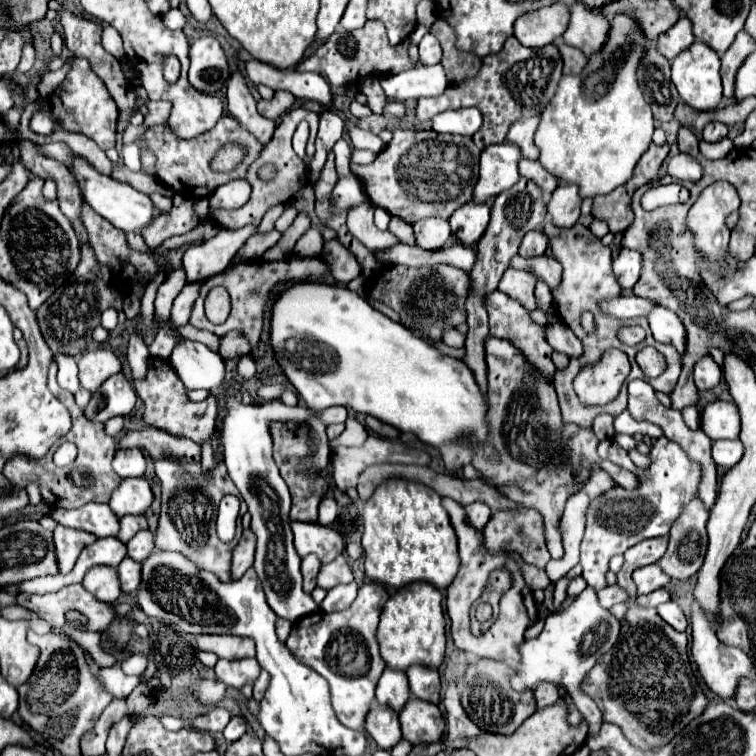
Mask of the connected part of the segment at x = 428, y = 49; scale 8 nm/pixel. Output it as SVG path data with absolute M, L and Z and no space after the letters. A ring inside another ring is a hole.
M425 34L419 42L419 62L425 66L437 64L441 60L441 46L433 34Z

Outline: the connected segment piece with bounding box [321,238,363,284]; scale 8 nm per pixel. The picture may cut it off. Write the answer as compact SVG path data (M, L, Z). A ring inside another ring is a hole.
M337 238L327 240L323 246L323 260L329 264L331 276L339 282L339 284L349 284L353 278L361 276L361 264L357 262L357 258L351 254L349 248L345 248Z

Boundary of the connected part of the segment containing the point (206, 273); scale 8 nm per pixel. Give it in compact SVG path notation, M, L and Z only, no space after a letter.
M243 226L239 230L221 228L211 240L189 246L183 254L183 270L187 282L221 274L229 266L233 254L245 244L249 236L255 234L255 230L257 226Z

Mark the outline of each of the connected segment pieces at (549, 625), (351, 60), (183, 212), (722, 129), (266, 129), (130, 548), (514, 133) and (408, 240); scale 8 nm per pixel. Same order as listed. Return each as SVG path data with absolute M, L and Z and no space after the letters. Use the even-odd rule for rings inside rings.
M587 586L567 606L567 610L563 614L550 613L544 621L543 632L535 640L525 640L519 646L521 664L515 672L515 676L511 678L511 684L515 690L535 688L543 680L557 684L557 686L563 684L571 702L579 708L585 722L589 722L589 736L593 736L593 734L597 734L597 730L601 728L601 722L603 722L601 710L597 710L597 704L589 696L585 696L579 690L579 686L581 686L581 680L585 678L585 674L595 666L601 652L609 652L613 648L613 644L617 642L621 622L609 610L599 606L597 592L591 586Z
M367 20L367 24L363 28L353 30L353 32L347 32L343 28L335 30L315 50L315 54L311 54L309 58L305 58L297 64L297 70L323 74L331 86L347 86L369 74L397 74L397 72L403 72L409 68L413 68L413 64L407 56L407 42L389 46L385 26L381 26L381 22L377 22L377 20Z
M175 194L173 208L165 214L155 216L155 220L149 226L145 226L145 230L141 230L141 236L147 242L147 246L155 250L157 246L161 246L163 240L185 234L185 232L193 230L197 224L199 224L199 218L193 212L191 200Z
M711 122L703 128L703 140L705 142L721 142L727 138L727 126L721 122Z
M239 70L231 72L229 84L227 84L227 104L229 104L229 114L233 118L237 118L245 130L255 134L259 138L259 142L263 142L263 144L269 142L269 138L273 136L273 130L275 130L275 122L263 118L257 112L255 100Z
M149 530L137 532L137 536L127 542L127 556L137 562L143 562L153 550L155 550L155 544L153 544L153 534Z
M521 118L521 120L513 122L513 126L509 128L509 134L505 138L507 142L519 146L523 158L529 158L529 160L539 158L539 150L533 144L533 134L537 130L537 124L539 124L539 118Z
M391 216L391 222L389 222L389 232L395 234L399 238L399 242L403 244L415 244L415 236L413 236L413 228L407 224L407 222L401 222L401 218L397 216Z

